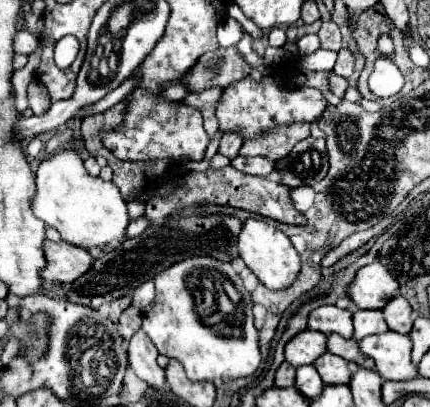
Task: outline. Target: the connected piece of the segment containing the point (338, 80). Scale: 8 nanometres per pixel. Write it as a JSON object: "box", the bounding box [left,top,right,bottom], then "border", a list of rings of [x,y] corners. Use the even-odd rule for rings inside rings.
{"box":[329,71,347,97],"border":[[[329,71],[329,91],[333,93],[333,95],[337,95],[337,97],[343,97],[343,91],[347,89],[347,79],[343,79],[343,77],[339,77],[339,75],[335,75],[333,71]]]}

